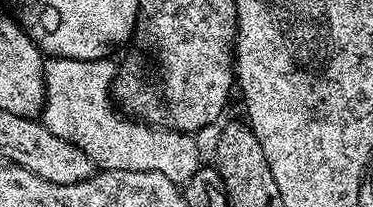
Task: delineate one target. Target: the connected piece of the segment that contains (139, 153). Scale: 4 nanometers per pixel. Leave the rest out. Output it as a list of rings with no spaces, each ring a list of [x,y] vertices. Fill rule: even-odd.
[[[106,57],[48,60],[43,71],[47,80],[47,99],[43,102],[42,124],[53,135],[85,151],[100,170],[157,171],[176,183],[188,181],[201,168],[196,138],[174,131],[158,133],[155,130],[158,128],[120,112],[111,95],[117,72],[116,62],[113,62]]]

